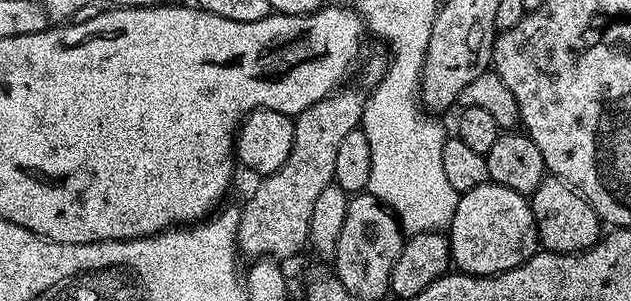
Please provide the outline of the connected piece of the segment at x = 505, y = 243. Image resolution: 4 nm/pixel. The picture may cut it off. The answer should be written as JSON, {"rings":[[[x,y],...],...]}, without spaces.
{"rings":[[[491,180],[470,192],[460,195],[458,208],[452,217],[450,245],[452,247],[452,260],[457,271],[487,276],[513,270],[515,266],[523,264],[538,250],[536,221],[532,215],[531,201],[525,195],[514,192],[510,188],[502,188]]]}

